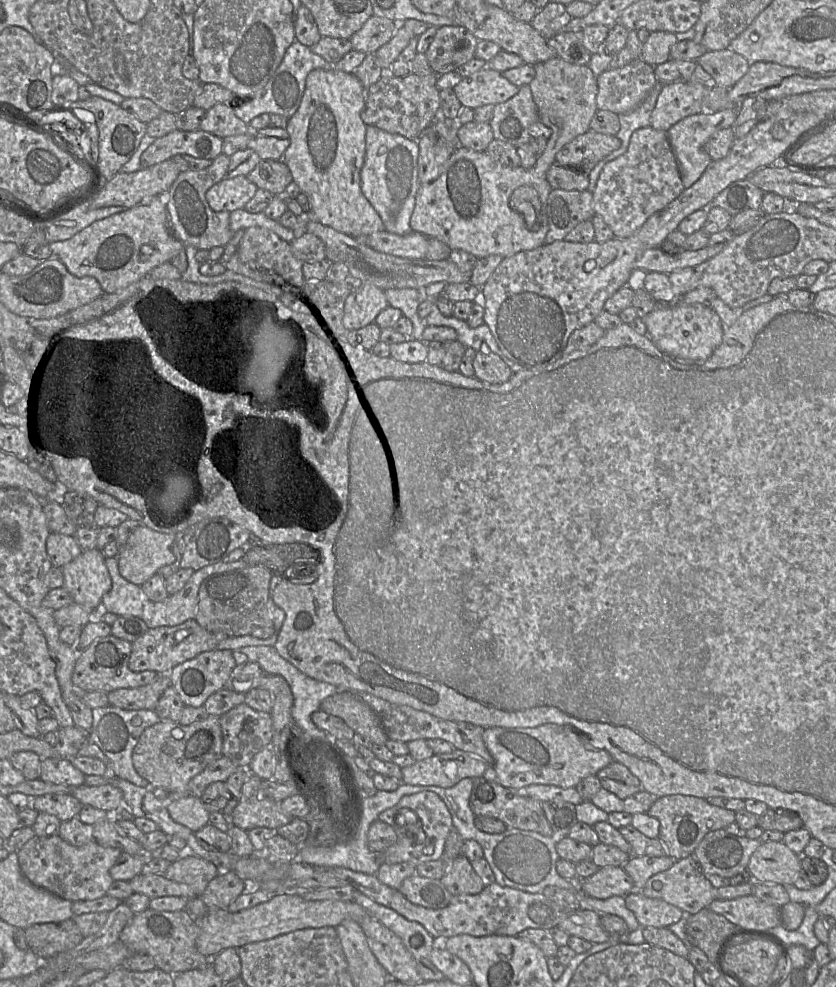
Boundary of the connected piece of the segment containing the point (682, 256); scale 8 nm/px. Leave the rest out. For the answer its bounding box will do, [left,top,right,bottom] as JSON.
[636,243,725,274]

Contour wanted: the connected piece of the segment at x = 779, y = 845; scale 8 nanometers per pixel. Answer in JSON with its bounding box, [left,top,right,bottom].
[747,841,802,884]

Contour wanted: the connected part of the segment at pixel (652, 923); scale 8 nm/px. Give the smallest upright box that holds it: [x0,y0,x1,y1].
[625,891,683,928]

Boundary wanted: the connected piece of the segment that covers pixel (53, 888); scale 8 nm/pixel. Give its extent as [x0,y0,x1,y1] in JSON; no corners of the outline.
[17,834,121,903]

